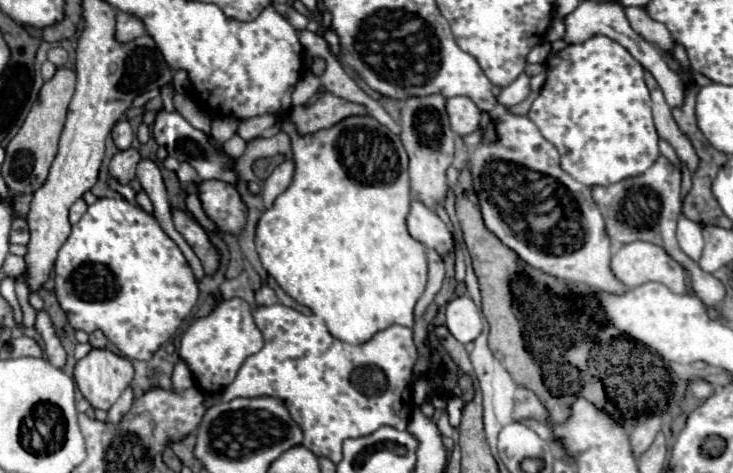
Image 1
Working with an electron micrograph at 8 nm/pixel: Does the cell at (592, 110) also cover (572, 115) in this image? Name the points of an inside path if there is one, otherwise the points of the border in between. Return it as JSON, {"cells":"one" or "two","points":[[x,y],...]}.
{"cells":"one","points":[[583,103]]}

